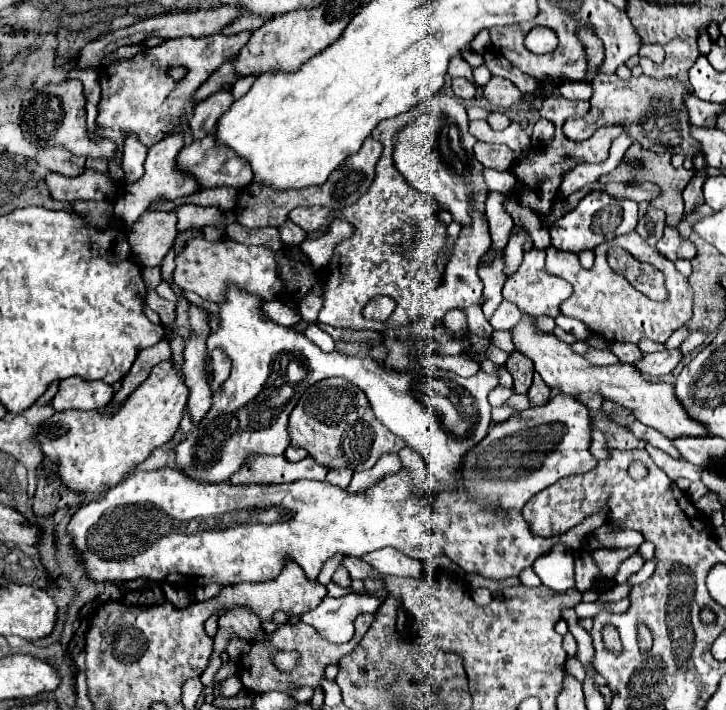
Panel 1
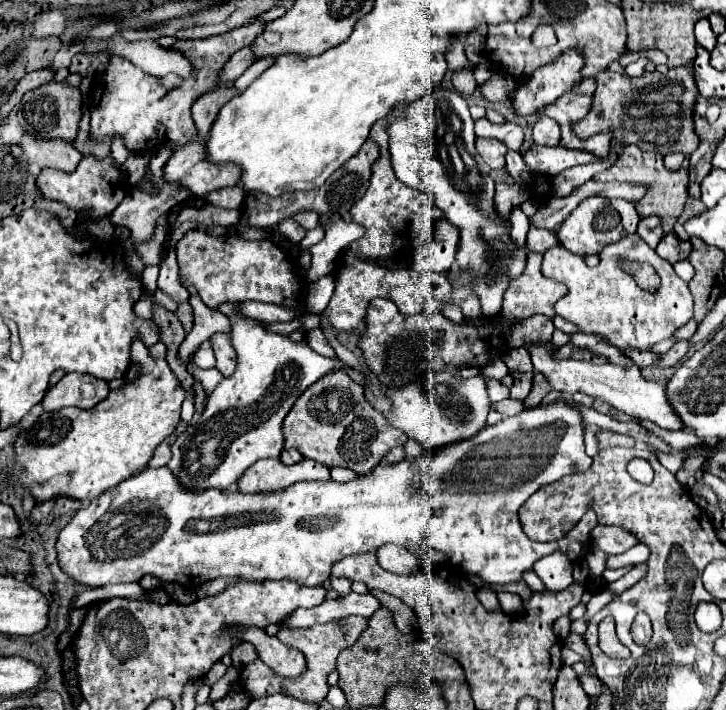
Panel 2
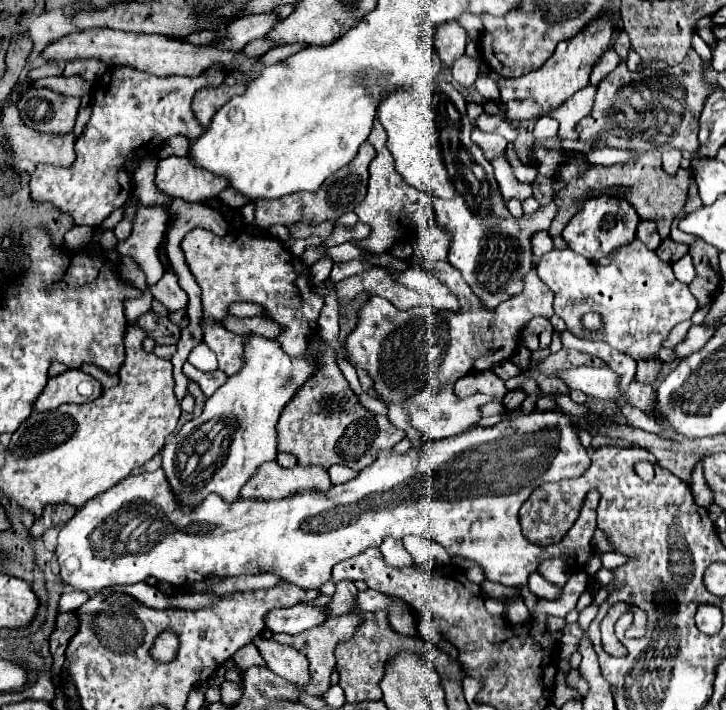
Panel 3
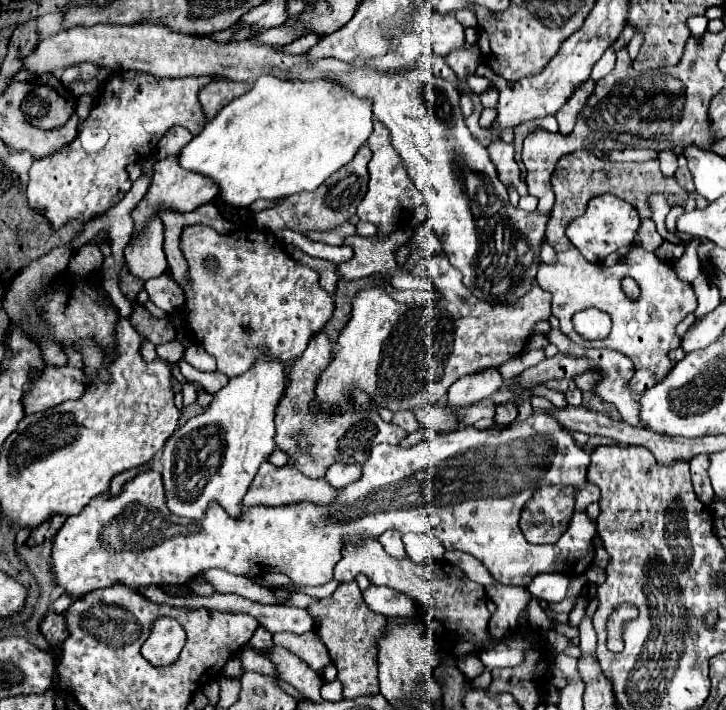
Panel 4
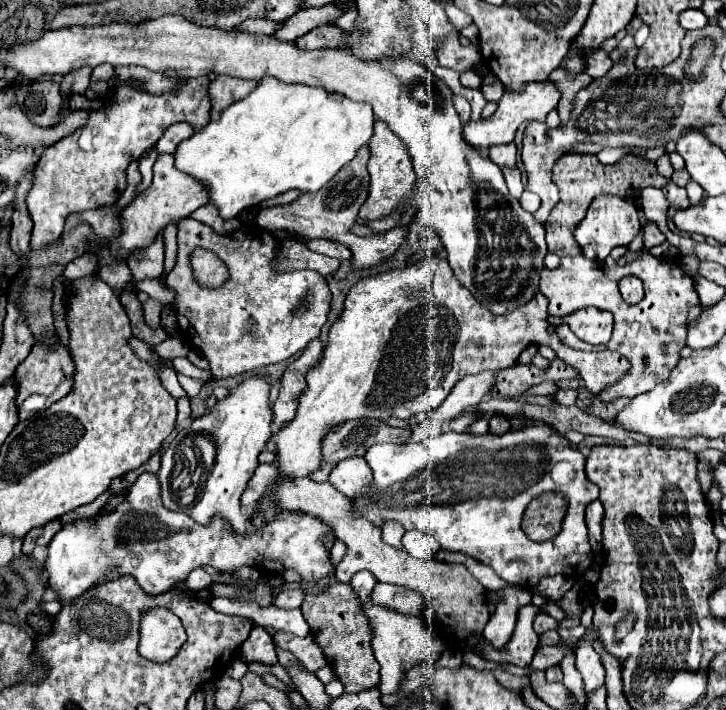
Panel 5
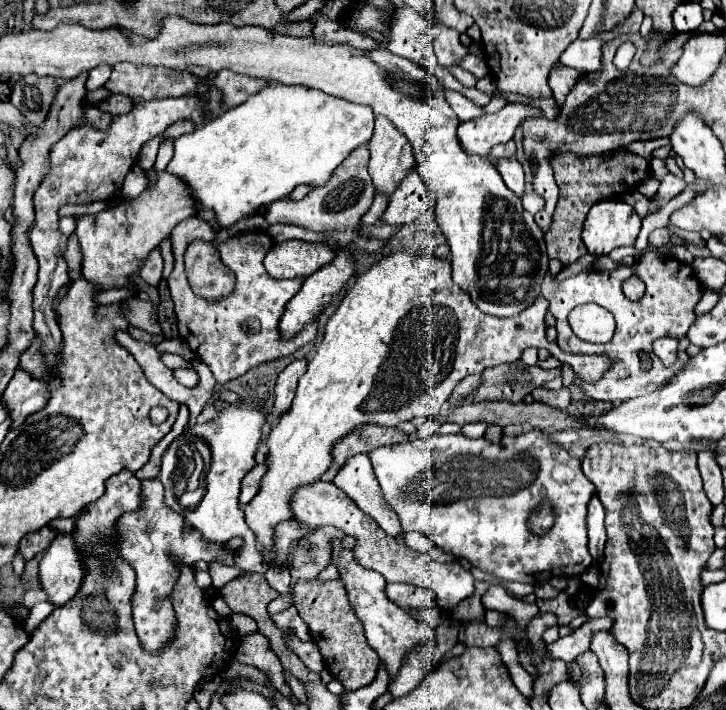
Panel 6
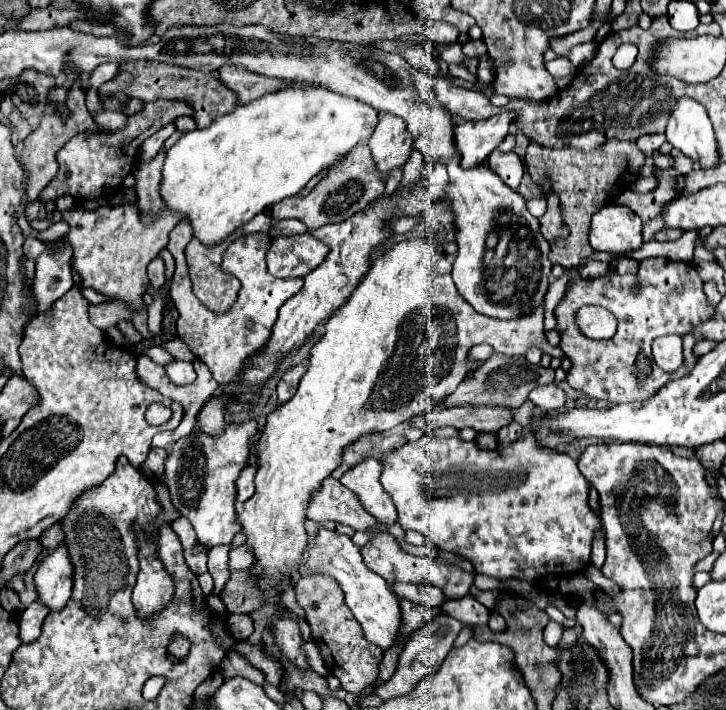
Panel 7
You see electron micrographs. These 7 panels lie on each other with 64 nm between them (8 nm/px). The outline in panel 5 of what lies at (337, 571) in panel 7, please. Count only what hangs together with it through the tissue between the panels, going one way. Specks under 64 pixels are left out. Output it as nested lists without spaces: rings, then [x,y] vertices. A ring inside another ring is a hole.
[[[366,570],[356,572],[352,576],[350,584],[352,584],[354,592],[360,596],[360,600],[364,602],[364,612],[366,612],[370,626],[372,626],[372,648],[374,648],[376,660],[380,664],[380,686],[378,686],[378,690],[382,694],[396,694],[400,690],[400,684],[402,684],[404,674],[408,670],[412,670],[420,662],[436,664],[446,647],[438,635],[438,628],[427,624],[423,618],[404,616],[400,612],[370,604],[368,594],[372,594],[372,588],[376,586],[376,578],[370,572],[366,572]]]

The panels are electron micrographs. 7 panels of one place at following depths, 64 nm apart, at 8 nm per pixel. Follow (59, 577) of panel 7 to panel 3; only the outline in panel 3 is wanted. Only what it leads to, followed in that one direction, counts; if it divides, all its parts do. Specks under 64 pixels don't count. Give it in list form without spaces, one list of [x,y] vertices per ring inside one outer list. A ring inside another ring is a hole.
[[[534,410],[530,414],[514,414],[514,416],[508,416],[504,420],[500,420],[496,426],[492,428],[480,428],[480,426],[474,426],[458,436],[452,436],[452,438],[446,438],[446,440],[438,440],[438,442],[432,442],[432,444],[424,444],[420,450],[408,450],[404,456],[398,456],[394,454],[392,450],[382,450],[376,458],[376,462],[368,468],[364,468],[354,480],[350,482],[344,482],[344,484],[332,484],[326,492],[296,492],[294,496],[286,496],[286,500],[242,500],[238,498],[236,502],[226,502],[222,500],[218,494],[210,494],[206,496],[206,500],[202,500],[194,510],[192,514],[186,514],[184,508],[180,506],[180,502],[176,500],[172,488],[170,488],[170,482],[164,474],[164,470],[156,470],[156,472],[140,472],[140,474],[130,474],[126,480],[118,482],[114,488],[94,496],[94,500],[88,500],[86,506],[82,506],[72,520],[66,522],[66,526],[60,530],[58,534],[58,546],[56,546],[56,558],[58,558],[58,564],[60,564],[60,576],[62,580],[76,588],[76,590],[86,590],[86,592],[98,592],[106,586],[118,586],[118,584],[136,584],[136,582],[144,582],[146,578],[154,576],[156,580],[160,582],[168,582],[172,586],[184,586],[184,584],[194,584],[194,582],[200,582],[200,580],[206,580],[206,576],[240,576],[240,574],[262,574],[262,572],[270,572],[270,574],[276,574],[280,576],[282,580],[290,582],[290,584],[296,584],[300,588],[320,588],[324,582],[330,580],[330,572],[334,568],[334,564],[350,558],[350,556],[356,556],[360,552],[364,552],[366,548],[374,548],[374,546],[380,546],[384,538],[394,538],[394,540],[402,540],[404,536],[420,536],[420,538],[426,538],[426,540],[432,540],[436,544],[440,544],[448,554],[452,556],[460,556],[460,558],[468,558],[472,562],[476,562],[486,580],[492,580],[492,582],[500,582],[504,586],[518,586],[518,584],[526,584],[528,582],[528,576],[532,572],[538,570],[538,564],[548,560],[548,558],[562,558],[562,560],[578,560],[576,562],[576,570],[582,570],[588,562],[588,558],[592,556],[592,534],[596,530],[596,506],[598,506],[598,496],[596,494],[588,494],[584,506],[582,506],[582,512],[580,512],[580,518],[578,518],[578,524],[574,524],[568,534],[556,542],[556,544],[548,544],[548,546],[538,546],[538,544],[532,544],[524,538],[524,534],[520,532],[520,522],[518,522],[518,510],[520,506],[524,504],[524,500],[530,496],[530,492],[534,488],[538,488],[540,484],[544,482],[558,482],[558,480],[564,480],[564,478],[578,478],[584,474],[584,470],[590,466],[590,456],[586,452],[586,448],[580,444],[580,438],[578,438],[578,430],[574,428],[574,420],[572,416],[568,414],[562,414],[558,410]],[[162,632],[154,644],[152,654],[162,660],[162,662],[170,662],[176,656],[176,648],[178,648],[178,638],[174,632]]]

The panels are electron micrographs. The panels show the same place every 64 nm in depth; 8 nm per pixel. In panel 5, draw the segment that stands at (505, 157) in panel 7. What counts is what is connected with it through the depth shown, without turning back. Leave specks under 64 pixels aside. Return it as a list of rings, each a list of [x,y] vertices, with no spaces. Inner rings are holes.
[[[502,170],[504,178],[506,178],[506,184],[508,184],[508,190],[510,190],[510,196],[514,200],[520,198],[520,194],[524,192],[524,186],[522,186],[522,180],[520,180],[520,170]]]

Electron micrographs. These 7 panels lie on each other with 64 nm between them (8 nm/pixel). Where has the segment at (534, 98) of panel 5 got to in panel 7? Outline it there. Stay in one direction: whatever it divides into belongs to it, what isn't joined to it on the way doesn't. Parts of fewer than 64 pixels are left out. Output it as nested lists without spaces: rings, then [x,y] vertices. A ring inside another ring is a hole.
[[[500,112],[478,122],[458,122],[454,128],[456,148],[462,154],[462,168],[482,164],[494,148],[508,136],[514,112]]]

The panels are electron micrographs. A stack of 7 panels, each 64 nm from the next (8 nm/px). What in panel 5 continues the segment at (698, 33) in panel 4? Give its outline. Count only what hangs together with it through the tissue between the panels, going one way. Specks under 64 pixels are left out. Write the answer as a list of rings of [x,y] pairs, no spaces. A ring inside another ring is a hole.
[[[688,10],[688,12],[680,14],[680,24],[686,30],[696,30],[696,28],[704,28],[708,24],[708,18],[698,10]]]

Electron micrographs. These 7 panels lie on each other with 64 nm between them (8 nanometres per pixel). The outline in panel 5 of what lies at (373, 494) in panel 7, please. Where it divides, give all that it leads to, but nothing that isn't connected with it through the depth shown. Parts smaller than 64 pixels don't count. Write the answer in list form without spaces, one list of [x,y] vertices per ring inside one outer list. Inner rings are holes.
[[[360,456],[346,458],[334,466],[330,472],[328,482],[340,490],[344,496],[358,496],[364,492],[364,488],[370,484],[370,468],[366,466],[366,460]],[[386,522],[382,526],[382,542],[390,544],[392,548],[402,548],[402,536],[404,536],[404,528],[400,528],[394,522]]]

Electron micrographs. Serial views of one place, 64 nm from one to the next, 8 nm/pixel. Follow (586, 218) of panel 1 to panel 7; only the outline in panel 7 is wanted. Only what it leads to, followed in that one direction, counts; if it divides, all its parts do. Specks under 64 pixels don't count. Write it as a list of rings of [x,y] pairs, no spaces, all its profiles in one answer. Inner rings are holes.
[[[606,204],[592,216],[588,242],[598,252],[638,250],[642,246],[642,220],[628,206]]]

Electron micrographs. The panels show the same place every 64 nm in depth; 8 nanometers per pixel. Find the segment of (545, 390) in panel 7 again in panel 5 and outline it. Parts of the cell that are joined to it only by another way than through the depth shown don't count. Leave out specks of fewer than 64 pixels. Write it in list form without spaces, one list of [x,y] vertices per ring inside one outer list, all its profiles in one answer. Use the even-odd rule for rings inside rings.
[[[558,390],[554,394],[554,400],[562,406],[574,406],[576,404],[576,398],[578,398],[578,392],[576,390]]]

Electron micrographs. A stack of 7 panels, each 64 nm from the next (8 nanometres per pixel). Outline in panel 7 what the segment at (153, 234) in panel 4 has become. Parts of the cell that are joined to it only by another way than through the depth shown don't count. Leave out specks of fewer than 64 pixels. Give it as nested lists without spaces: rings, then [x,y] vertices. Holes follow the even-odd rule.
[[[156,256],[148,264],[148,280],[150,280],[154,290],[160,290],[164,286],[164,282],[166,282],[166,278],[164,278],[164,262],[162,262],[160,256]]]

